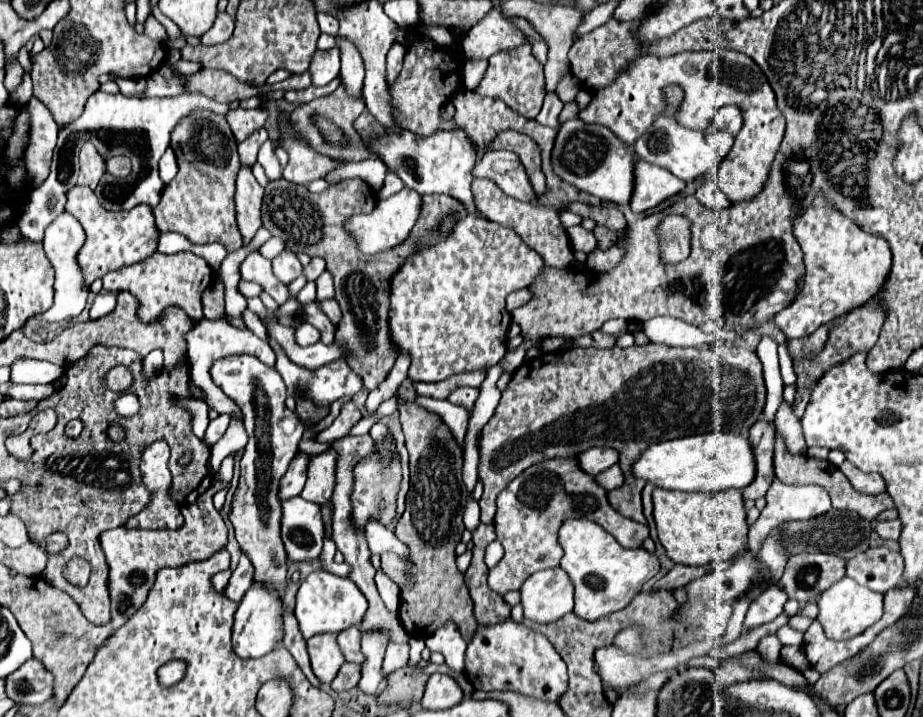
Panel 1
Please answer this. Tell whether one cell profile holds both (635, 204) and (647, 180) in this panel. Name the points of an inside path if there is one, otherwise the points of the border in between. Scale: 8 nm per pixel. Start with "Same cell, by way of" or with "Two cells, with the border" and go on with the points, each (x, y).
Same cell, by way of (643, 193)

